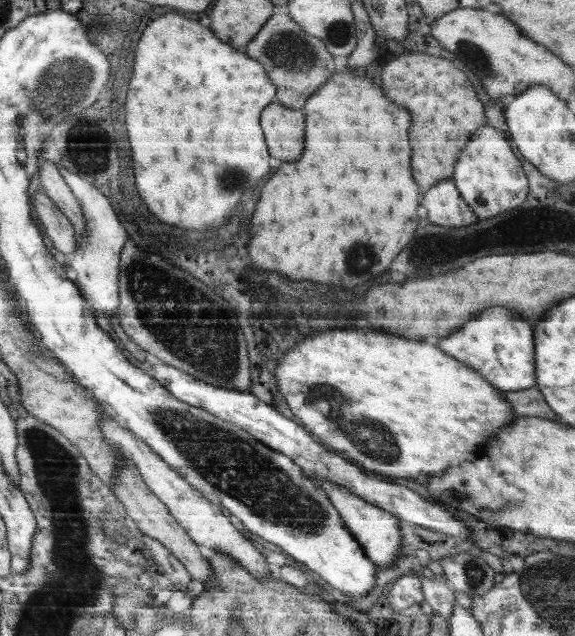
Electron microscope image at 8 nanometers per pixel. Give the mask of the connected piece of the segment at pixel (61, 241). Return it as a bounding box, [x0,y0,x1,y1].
[33,191,76,253]

